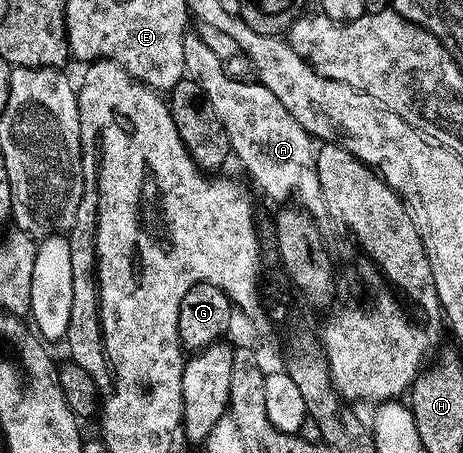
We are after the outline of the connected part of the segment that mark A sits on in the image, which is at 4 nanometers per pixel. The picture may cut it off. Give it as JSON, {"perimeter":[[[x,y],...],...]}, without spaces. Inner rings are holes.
{"perimeter":[[[188,34],[185,37],[185,66],[187,67],[186,75],[199,81],[221,126],[225,126],[234,159],[237,158],[243,163],[244,170],[255,179],[256,186],[271,200],[287,202],[290,201],[287,199],[292,196],[295,199],[292,201],[306,210],[314,220],[326,221],[328,214],[319,181],[316,145],[313,143],[312,136],[301,126],[301,122],[297,122],[297,118],[293,118],[293,114],[289,114],[289,110],[281,106],[280,100],[273,95],[273,90],[269,90],[261,83],[251,80],[234,80],[229,74],[225,74],[223,63],[219,61],[217,54],[213,54],[213,50],[209,50],[205,42],[201,42],[198,34]]]}

